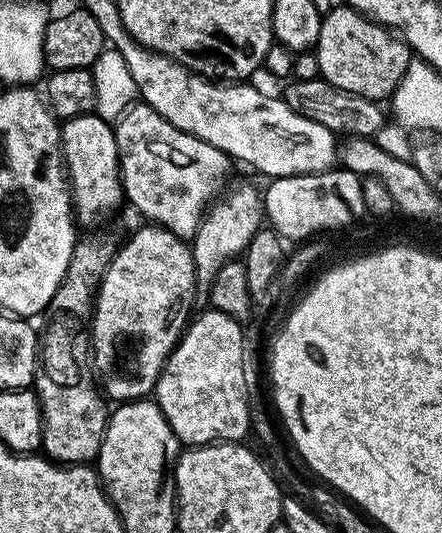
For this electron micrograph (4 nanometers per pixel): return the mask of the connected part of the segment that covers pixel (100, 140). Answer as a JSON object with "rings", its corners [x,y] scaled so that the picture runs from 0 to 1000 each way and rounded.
{"rings":[[[224,214],[170,218],[140,227],[138,276],[147,321],[161,356],[161,379],[176,418],[206,420],[222,398],[242,398],[281,381],[278,332],[269,328],[269,291],[260,265],[260,242],[224,220]]]}

